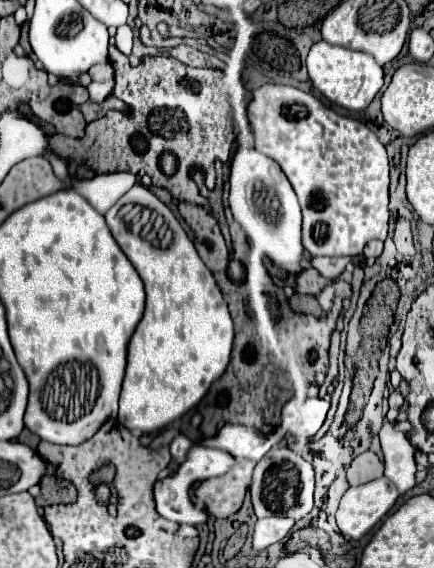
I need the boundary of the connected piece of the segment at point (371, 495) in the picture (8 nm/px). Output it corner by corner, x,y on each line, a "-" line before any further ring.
375,479
359,487
349,487
337,509
337,525
345,539
367,535
395,505
399,491
387,479

